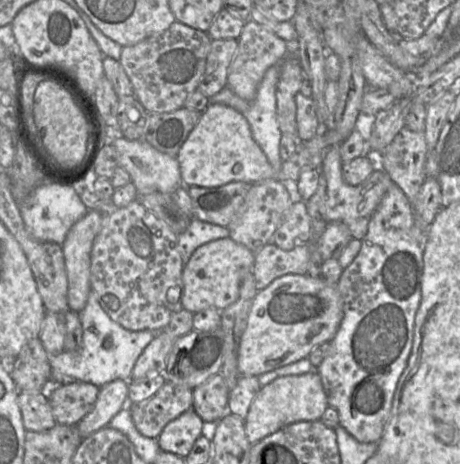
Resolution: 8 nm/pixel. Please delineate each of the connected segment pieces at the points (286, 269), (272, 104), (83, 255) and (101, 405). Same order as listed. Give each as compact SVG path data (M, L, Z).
M268 243L255 252L253 273L257 291L265 289L275 279L286 274L307 274L310 259L307 245L282 250Z
M277 63L268 68L257 89L256 97L252 101L246 101L240 98L228 86L225 86L220 92L209 98L209 104L220 103L227 105L240 112L247 119L251 128L253 139L260 146L269 163L277 172L281 169L282 165L279 153L282 132L279 128L276 115L276 86L280 78L280 71L281 63Z
M89 210L70 228L61 245L68 281L68 306L77 313L85 308L92 289L91 250L96 236L104 226L104 216L101 210Z
M114 380L103 387L94 408L78 424L83 439L108 426L112 418L128 405L128 381Z

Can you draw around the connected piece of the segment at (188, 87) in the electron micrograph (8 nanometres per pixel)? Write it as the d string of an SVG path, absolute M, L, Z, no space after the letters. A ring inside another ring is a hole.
M175 21L167 30L159 34L150 36L135 45L122 47L119 62L132 84L134 96L149 113L174 112L184 107L186 99L197 89L204 74L211 41L207 32Z

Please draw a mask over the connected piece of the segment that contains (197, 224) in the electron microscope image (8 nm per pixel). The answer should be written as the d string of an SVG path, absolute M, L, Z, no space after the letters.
M191 218L187 229L178 235L177 238L177 246L182 258L183 268L198 247L227 237L229 237L229 231L226 227L203 222L197 218Z

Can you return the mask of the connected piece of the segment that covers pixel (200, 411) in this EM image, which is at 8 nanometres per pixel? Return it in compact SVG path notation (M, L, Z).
M220 374L193 389L193 409L204 423L217 423L228 412L229 393Z

